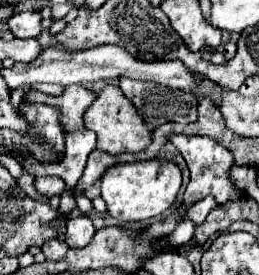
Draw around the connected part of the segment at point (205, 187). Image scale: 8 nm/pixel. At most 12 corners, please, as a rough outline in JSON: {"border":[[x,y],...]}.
{"border":[[172,135],[190,183],[186,209],[206,195],[242,197],[228,179],[232,153],[210,137]]}

